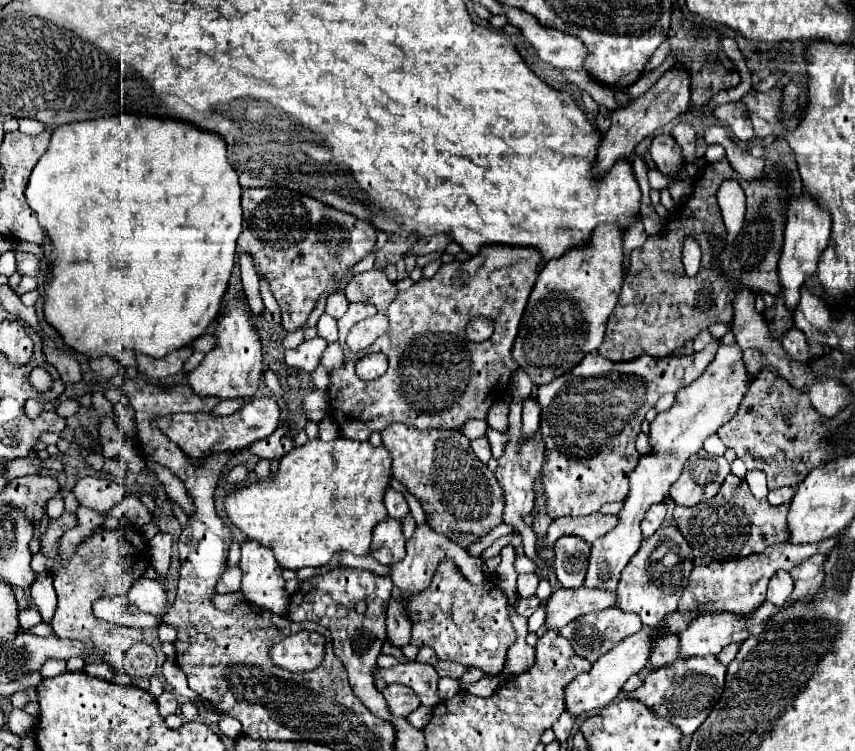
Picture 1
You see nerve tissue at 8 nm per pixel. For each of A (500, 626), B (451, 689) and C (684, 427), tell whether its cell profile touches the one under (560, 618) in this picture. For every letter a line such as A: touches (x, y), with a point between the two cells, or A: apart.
A: apart
B: apart
C: touches (598, 588)

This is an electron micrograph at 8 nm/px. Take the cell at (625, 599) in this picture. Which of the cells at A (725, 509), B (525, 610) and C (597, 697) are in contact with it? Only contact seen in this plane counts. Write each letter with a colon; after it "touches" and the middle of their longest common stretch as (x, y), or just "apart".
A: touches (687, 542)
B: apart
C: touches (662, 620)

